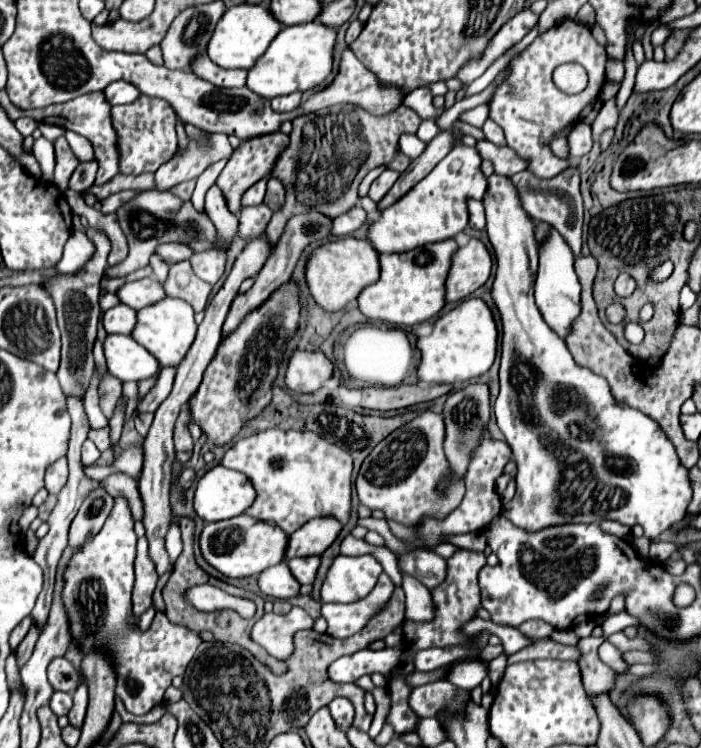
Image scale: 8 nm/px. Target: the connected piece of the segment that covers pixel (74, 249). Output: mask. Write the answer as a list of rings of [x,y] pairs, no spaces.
[[[73,230],[71,238],[65,244],[63,258],[55,268],[59,272],[77,272],[79,268],[83,268],[83,264],[87,264],[87,260],[91,260],[93,254],[95,244],[82,231]]]

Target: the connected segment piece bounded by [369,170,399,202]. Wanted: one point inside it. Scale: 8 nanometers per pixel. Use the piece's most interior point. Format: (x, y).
(380, 187)

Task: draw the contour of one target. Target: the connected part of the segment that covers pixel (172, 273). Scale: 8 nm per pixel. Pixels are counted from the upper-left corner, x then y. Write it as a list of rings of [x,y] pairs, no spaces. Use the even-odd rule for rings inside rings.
[[[177,262],[169,268],[169,276],[163,282],[163,290],[167,290],[167,296],[171,298],[181,298],[189,302],[195,312],[205,310],[211,294],[211,286],[191,272],[189,262]]]

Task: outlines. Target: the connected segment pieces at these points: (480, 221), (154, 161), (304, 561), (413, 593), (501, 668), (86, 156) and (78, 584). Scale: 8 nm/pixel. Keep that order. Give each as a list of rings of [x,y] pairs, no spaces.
[[[471,202],[469,204],[469,226],[473,230],[483,230],[485,228],[485,208],[481,202]]]
[[[141,94],[135,102],[113,106],[111,120],[117,134],[117,150],[119,150],[119,172],[121,174],[143,174],[155,172],[161,164],[171,160],[177,150],[177,134],[175,134],[175,112],[167,104],[167,100],[151,98]]]
[[[311,556],[311,558],[295,558],[287,562],[291,574],[295,576],[295,580],[299,584],[311,584],[315,578],[315,572],[319,568],[319,558]]]
[[[403,574],[403,590],[407,596],[405,616],[411,620],[431,620],[433,616],[431,592],[415,576],[407,574]]]
[[[503,652],[498,658],[495,658],[488,663],[488,677],[494,687],[498,685],[499,681],[503,677],[506,666],[507,656],[505,652]]]
[[[67,132],[65,138],[67,138],[67,142],[69,142],[69,146],[75,152],[75,156],[77,156],[79,162],[91,162],[91,160],[95,160],[93,146],[91,146],[91,142],[87,138],[83,138],[79,134],[71,134],[71,132]]]
[[[115,498],[115,506],[111,514],[107,516],[103,528],[93,538],[89,538],[67,562],[63,570],[61,600],[69,620],[71,642],[79,646],[83,654],[89,654],[99,648],[107,656],[113,656],[111,666],[117,678],[115,696],[123,700],[125,708],[131,714],[147,714],[153,706],[163,702],[163,694],[171,686],[171,680],[185,672],[187,664],[191,662],[201,642],[195,632],[191,632],[185,626],[173,624],[165,614],[155,614],[149,630],[139,628],[139,618],[133,614],[133,604],[131,604],[131,592],[133,592],[133,580],[135,580],[135,574],[133,574],[135,544],[137,544],[137,536],[133,532],[133,520],[131,520],[131,510],[127,508],[127,500]]]

